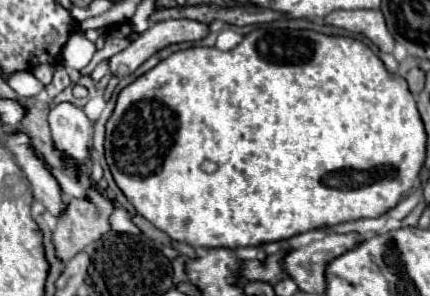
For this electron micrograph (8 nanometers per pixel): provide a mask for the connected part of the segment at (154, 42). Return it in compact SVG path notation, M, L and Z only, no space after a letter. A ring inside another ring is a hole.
M169 19L169 21L153 23L127 49L123 49L121 53L109 59L109 71L119 79L127 77L163 47L183 41L201 41L207 33L209 29L205 23L191 19Z

